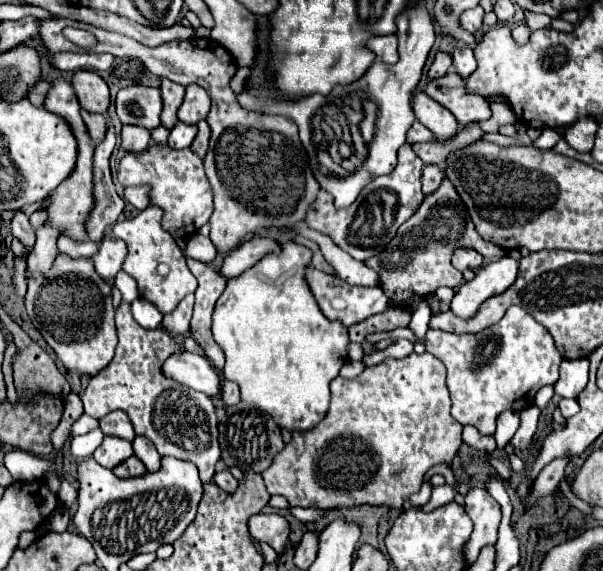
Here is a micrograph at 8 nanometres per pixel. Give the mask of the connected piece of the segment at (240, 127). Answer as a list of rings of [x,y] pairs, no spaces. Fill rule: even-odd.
[[[45,19],[41,21],[41,39],[51,53],[59,51],[75,51],[75,53],[111,53],[115,57],[139,59],[145,67],[157,75],[171,79],[179,85],[201,85],[211,98],[211,110],[206,118],[211,127],[209,151],[205,155],[205,171],[215,195],[215,211],[209,219],[211,241],[215,243],[219,253],[229,253],[235,249],[245,235],[261,233],[261,229],[269,227],[291,227],[297,221],[305,219],[309,205],[313,203],[319,183],[315,175],[311,175],[311,167],[307,163],[307,153],[299,141],[297,125],[293,119],[283,115],[259,115],[243,109],[235,93],[229,87],[237,65],[227,49],[211,39],[187,39],[187,41],[171,41],[159,47],[147,47],[137,43],[135,39],[127,39],[117,33],[109,33],[105,29],[92,25],[71,21],[71,19]],[[65,27],[83,28],[97,37],[97,47],[75,47],[65,35]]]

